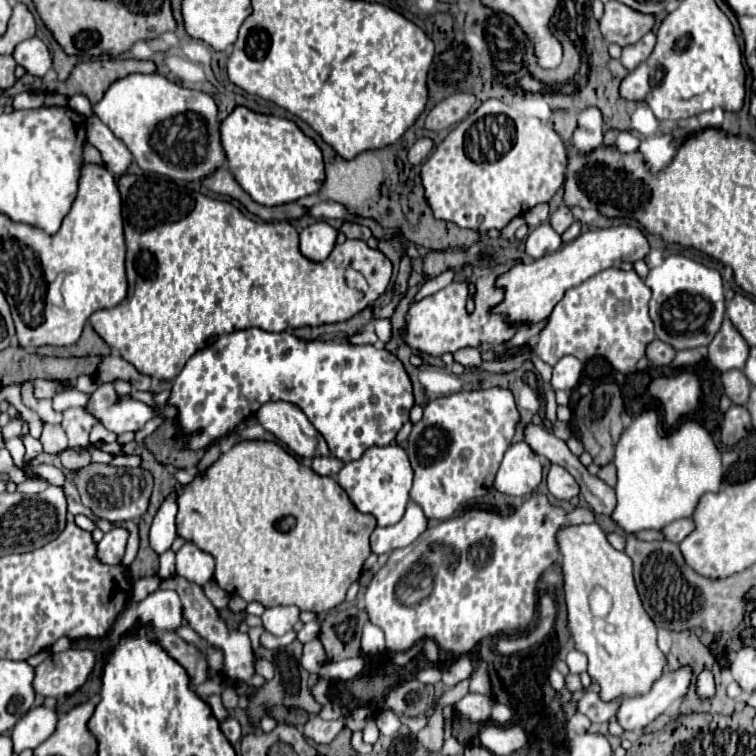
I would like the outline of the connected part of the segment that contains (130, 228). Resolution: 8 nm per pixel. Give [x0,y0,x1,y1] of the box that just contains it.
[89,175,391,381]

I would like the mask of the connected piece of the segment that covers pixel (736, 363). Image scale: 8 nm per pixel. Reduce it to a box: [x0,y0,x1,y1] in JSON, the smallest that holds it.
[709,319,749,373]

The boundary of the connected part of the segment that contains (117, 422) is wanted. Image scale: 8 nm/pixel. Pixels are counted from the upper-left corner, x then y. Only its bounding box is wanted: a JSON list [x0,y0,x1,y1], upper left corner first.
[85,383,155,435]

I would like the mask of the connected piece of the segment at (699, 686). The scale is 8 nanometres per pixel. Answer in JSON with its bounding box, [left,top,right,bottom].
[695,671,715,699]

